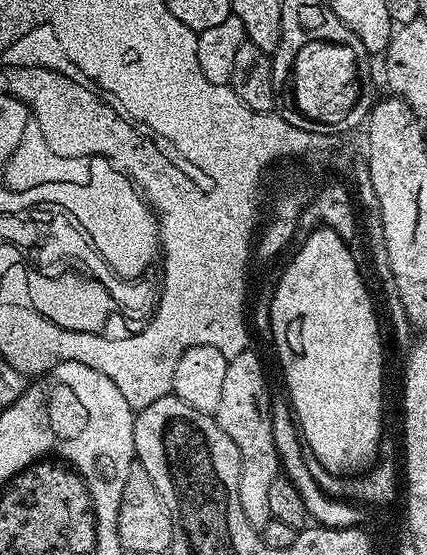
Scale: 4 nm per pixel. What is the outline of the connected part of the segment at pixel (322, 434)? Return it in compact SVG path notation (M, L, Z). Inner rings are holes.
M320 225L310 233L303 243L298 243L299 251L275 283L269 305L271 334L275 337L283 382L291 397L289 406L309 454L329 472L358 475L371 470L371 461L379 450L379 437L383 434L385 367L378 318L349 242L327 226Z

